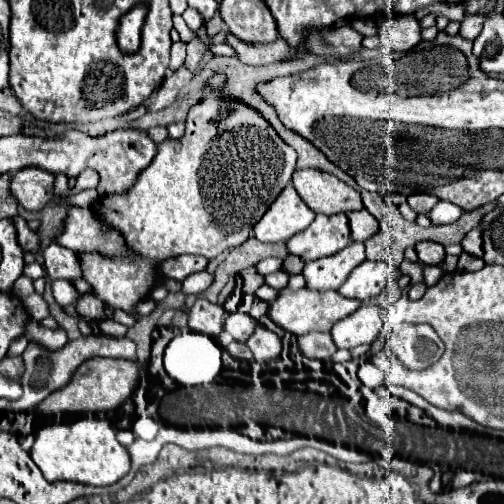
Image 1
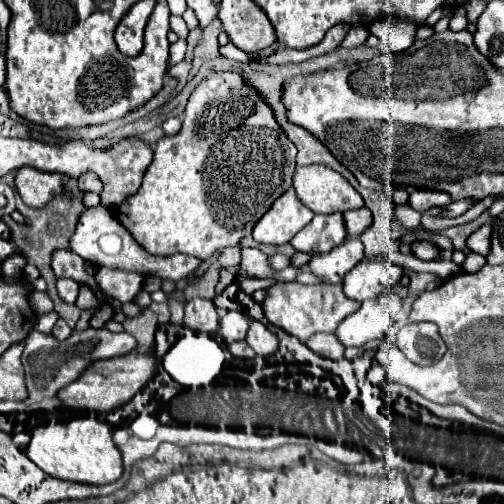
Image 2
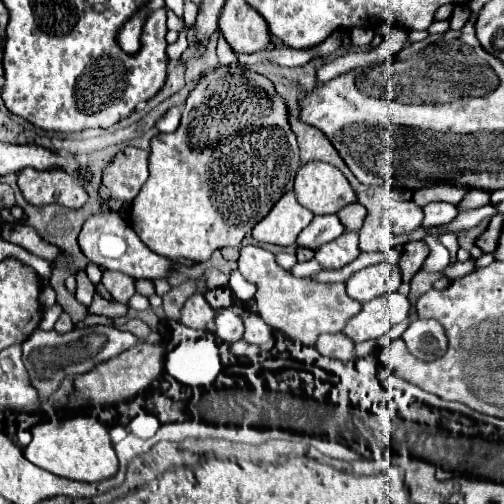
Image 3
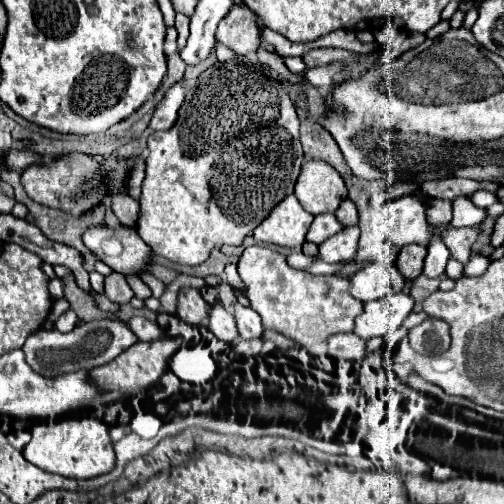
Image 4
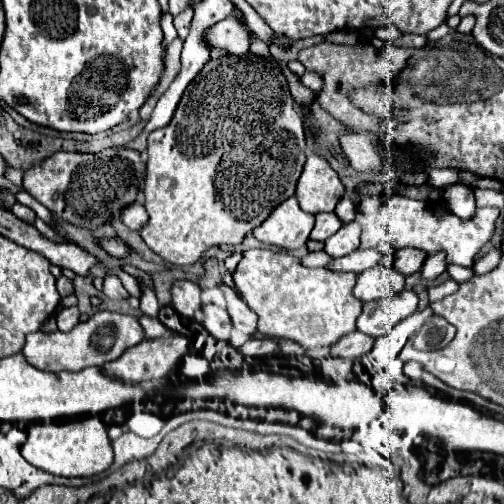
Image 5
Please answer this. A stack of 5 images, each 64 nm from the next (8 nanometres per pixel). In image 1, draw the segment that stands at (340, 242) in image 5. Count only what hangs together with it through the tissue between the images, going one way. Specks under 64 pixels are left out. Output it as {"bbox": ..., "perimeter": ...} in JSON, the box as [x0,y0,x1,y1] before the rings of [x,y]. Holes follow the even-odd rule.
{"bbox":[302,242,366,290],"perimeter":[[[352,242],[344,252],[338,252],[336,256],[328,256],[324,260],[314,260],[312,264],[306,264],[302,274],[306,278],[306,288],[312,290],[338,290],[346,276],[356,268],[360,262],[366,260],[364,244]]]}

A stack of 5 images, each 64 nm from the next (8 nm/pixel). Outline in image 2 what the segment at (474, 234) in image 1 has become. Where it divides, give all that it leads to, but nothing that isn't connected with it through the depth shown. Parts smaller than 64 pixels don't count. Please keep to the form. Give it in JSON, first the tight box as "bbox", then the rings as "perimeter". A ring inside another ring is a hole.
{"bbox":[468,224,490,256],"perimeter":[[[484,224],[480,226],[476,232],[470,234],[468,238],[468,248],[476,254],[482,254],[486,256],[488,254],[488,236],[490,236],[490,224]]]}

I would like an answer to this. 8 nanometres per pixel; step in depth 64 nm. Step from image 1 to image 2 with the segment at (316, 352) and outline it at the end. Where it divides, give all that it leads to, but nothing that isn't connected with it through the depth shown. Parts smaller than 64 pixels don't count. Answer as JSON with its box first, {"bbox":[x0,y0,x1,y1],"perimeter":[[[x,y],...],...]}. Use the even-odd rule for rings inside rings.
{"bbox":[304,334,344,360],"perimeter":[[[312,334],[306,342],[304,342],[314,354],[328,358],[328,360],[340,360],[344,346],[336,340],[334,334]]]}

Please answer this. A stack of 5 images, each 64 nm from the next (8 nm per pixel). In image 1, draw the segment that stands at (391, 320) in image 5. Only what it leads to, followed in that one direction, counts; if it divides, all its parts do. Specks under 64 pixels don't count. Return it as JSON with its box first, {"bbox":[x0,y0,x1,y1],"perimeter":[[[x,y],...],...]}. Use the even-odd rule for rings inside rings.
{"bbox":[332,306,384,348],"perimeter":[[[360,306],[354,314],[340,320],[332,328],[332,340],[336,348],[354,348],[360,344],[372,344],[382,330],[384,314],[380,306]]]}

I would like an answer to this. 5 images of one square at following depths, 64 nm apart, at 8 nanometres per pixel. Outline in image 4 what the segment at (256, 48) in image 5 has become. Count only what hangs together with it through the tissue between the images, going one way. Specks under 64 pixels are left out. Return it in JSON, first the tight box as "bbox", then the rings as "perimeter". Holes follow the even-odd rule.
{"bbox":[256,48,301,84],"perimeter":[[[260,48],[260,50],[256,52],[256,56],[258,56],[258,62],[260,62],[262,66],[266,66],[266,68],[274,70],[276,74],[280,74],[281,78],[288,80],[293,84],[301,80],[300,75],[290,72],[290,70],[284,66],[284,60],[282,60],[278,54],[270,54],[268,50]]]}

